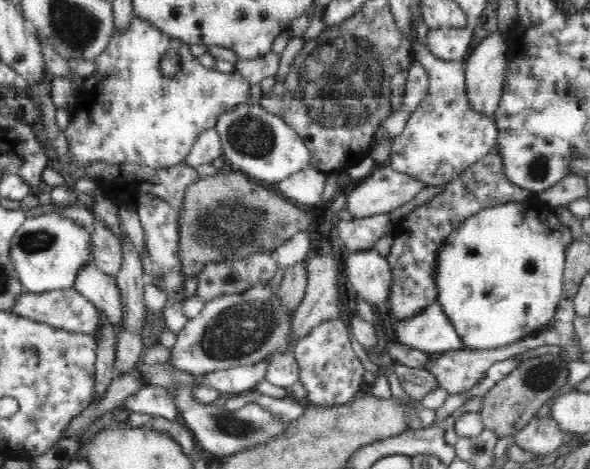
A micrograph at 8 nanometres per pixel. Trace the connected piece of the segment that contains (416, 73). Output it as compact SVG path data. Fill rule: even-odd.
M421 62L410 64L409 74L407 74L407 84L405 84L405 96L403 96L403 106L397 112L396 121L398 124L406 122L414 110L421 104L424 96L429 90L429 75L427 69Z

